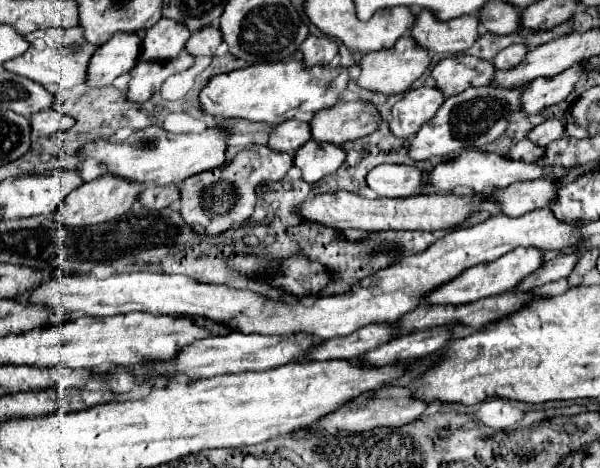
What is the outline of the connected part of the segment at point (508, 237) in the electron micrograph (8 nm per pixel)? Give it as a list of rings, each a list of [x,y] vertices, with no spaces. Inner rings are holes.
[[[539,208],[519,218],[497,214],[471,228],[457,228],[455,232],[439,238],[425,252],[415,256],[403,256],[399,262],[357,282],[351,292],[339,296],[323,296],[313,306],[303,306],[303,304],[289,306],[283,302],[263,298],[249,290],[235,290],[217,284],[199,284],[187,276],[153,274],[153,272],[113,274],[105,280],[97,280],[93,274],[53,278],[47,284],[31,290],[25,296],[25,300],[43,302],[51,306],[51,310],[63,308],[71,316],[83,316],[83,314],[115,316],[127,312],[205,314],[209,318],[219,318],[219,322],[231,322],[231,326],[235,326],[235,330],[239,332],[257,332],[257,334],[309,332],[315,334],[315,338],[327,340],[333,336],[347,336],[371,322],[385,322],[385,320],[397,322],[399,318],[403,318],[403,314],[415,310],[415,306],[421,304],[423,294],[427,294],[431,286],[449,282],[463,270],[481,262],[497,260],[499,256],[519,246],[523,248],[533,246],[539,250],[561,250],[565,246],[577,244],[579,240],[581,240],[579,228],[567,226],[557,218],[551,218],[549,208]],[[261,302],[269,302],[269,304],[261,304]]]

